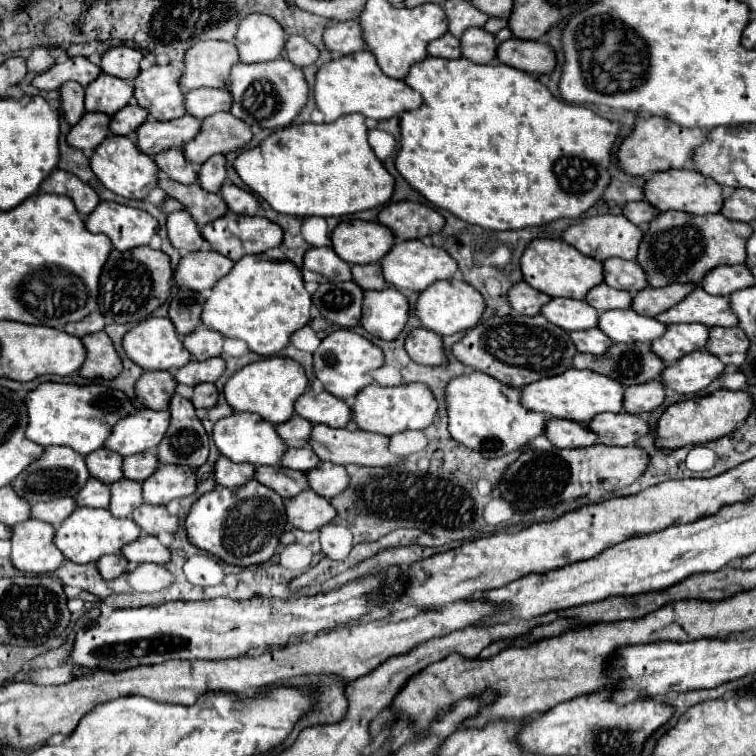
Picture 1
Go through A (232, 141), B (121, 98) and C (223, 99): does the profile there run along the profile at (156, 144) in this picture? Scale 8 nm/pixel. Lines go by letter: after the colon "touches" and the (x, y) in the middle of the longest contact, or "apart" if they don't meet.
A: touches (195, 135)
B: apart
C: touches (193, 116)

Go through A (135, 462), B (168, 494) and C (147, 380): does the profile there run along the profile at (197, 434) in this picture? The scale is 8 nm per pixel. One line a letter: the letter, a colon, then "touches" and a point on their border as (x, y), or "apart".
A: touches (157, 457)
B: touches (179, 464)
C: touches (170, 400)

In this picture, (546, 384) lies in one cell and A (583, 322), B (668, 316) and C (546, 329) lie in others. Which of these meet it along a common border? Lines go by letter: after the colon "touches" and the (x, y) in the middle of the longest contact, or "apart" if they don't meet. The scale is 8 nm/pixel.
A: apart
B: apart
C: touches (546, 376)

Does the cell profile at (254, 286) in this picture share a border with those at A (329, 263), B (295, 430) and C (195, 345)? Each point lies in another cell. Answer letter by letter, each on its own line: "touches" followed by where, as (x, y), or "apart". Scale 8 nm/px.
A: touches (302, 275)
B: apart
C: touches (214, 330)

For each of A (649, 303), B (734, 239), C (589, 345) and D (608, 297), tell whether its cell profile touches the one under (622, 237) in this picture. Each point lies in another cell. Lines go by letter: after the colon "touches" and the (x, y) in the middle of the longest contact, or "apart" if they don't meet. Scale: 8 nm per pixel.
A: apart
B: touches (639, 244)
C: apart
D: apart

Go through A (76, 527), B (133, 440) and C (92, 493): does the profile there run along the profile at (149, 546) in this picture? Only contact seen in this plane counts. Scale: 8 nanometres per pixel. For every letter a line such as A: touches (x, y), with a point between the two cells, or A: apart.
A: touches (130, 542)
B: apart
C: apart

